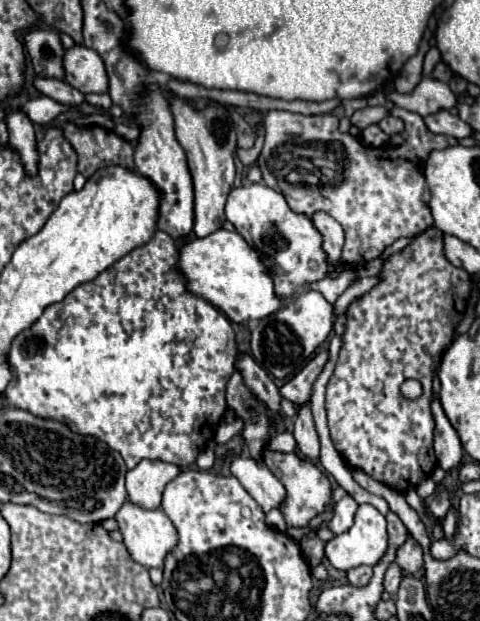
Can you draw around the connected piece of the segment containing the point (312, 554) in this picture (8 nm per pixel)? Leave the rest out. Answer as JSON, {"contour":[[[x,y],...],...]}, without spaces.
{"contour":[[[317,536],[301,540],[301,552],[303,552],[303,556],[305,556],[311,568],[321,563],[323,550],[325,550],[325,542]]]}

